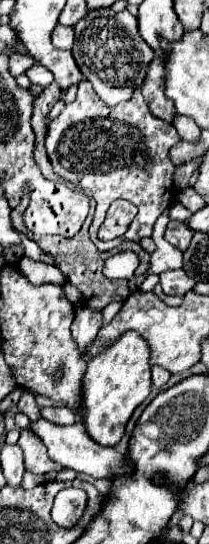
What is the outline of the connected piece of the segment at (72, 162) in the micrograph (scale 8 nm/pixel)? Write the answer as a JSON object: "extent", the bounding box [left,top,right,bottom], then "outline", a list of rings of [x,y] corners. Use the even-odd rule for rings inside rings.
{"extent":[46,80,182,252],"outline":[[[82,80],[78,84],[78,96],[74,102],[66,104],[66,108],[62,110],[60,116],[56,116],[50,124],[48,124],[48,134],[46,134],[46,150],[48,150],[48,158],[54,166],[54,172],[60,174],[64,180],[72,182],[76,188],[88,192],[94,202],[96,202],[96,212],[94,212],[94,222],[90,226],[90,238],[96,244],[96,248],[100,252],[104,250],[112,250],[118,244],[122,244],[124,240],[132,240],[132,242],[140,242],[146,236],[152,236],[154,230],[154,222],[158,220],[158,216],[170,206],[170,202],[174,200],[176,194],[176,186],[174,186],[174,162],[170,160],[170,148],[176,146],[182,138],[178,136],[176,128],[170,122],[164,122],[160,118],[156,118],[150,110],[148,104],[144,102],[144,96],[140,90],[136,90],[136,94],[132,94],[132,98],[128,102],[116,104],[116,106],[108,106],[104,102],[100,102],[98,94],[94,94],[92,84],[88,80]],[[116,198],[124,198],[132,204],[138,206],[138,214],[132,220],[128,232],[112,242],[102,242],[98,240],[96,232],[106,216],[106,210],[110,208],[110,204]]]}

